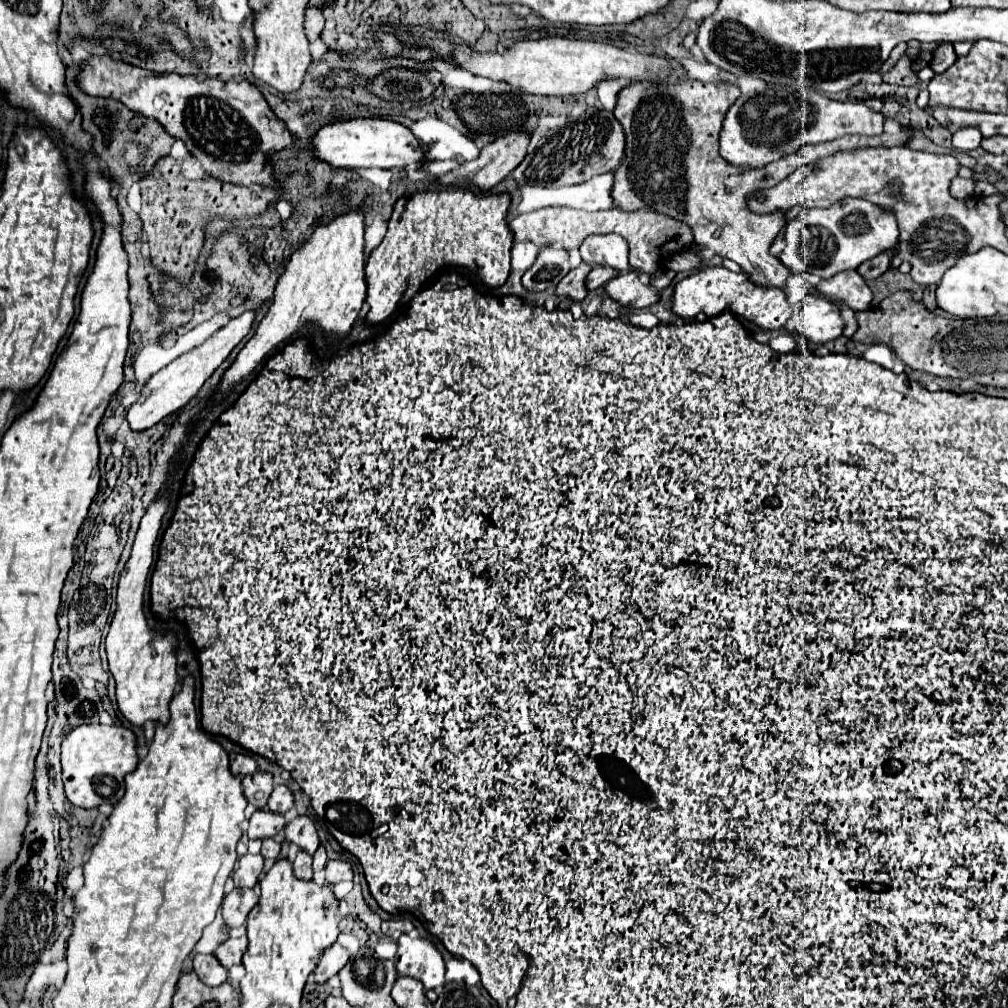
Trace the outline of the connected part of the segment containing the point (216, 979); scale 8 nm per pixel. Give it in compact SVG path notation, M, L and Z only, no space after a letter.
M210 953L210 955L196 955L194 957L194 971L206 985L220 985L226 981L228 971L220 961Z

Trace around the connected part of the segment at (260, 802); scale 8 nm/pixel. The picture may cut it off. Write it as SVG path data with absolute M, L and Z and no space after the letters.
M256 771L254 775L244 775L242 777L242 789L244 789L246 799L256 809L264 809L270 793L274 789L272 773L268 773L268 771Z

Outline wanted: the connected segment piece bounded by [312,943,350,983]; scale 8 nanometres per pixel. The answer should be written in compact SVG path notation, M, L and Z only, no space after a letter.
M334 943L332 947L328 947L320 955L320 959L318 959L318 963L316 963L314 971L312 971L314 973L314 981L316 983L328 981L332 975L336 975L348 963L348 959L350 959L350 953L344 947L340 947L338 943Z

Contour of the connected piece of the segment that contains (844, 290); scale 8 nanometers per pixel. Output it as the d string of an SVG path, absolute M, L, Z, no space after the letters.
M856 271L840 273L840 277L834 277L832 281L822 281L816 287L826 299L844 303L846 307L854 311L864 311L872 303L872 291L864 281L860 281Z

